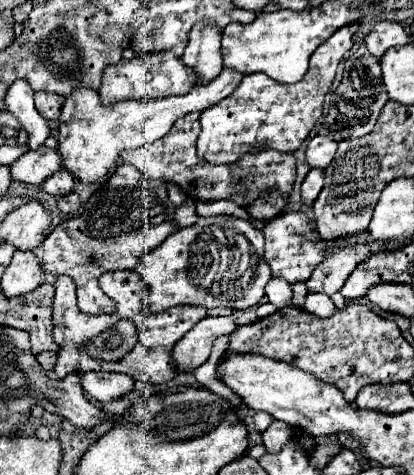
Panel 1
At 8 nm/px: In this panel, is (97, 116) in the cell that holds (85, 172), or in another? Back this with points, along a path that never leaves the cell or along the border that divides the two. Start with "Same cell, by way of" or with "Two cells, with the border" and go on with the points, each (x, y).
Same cell, by way of (83, 165), (85, 153)

